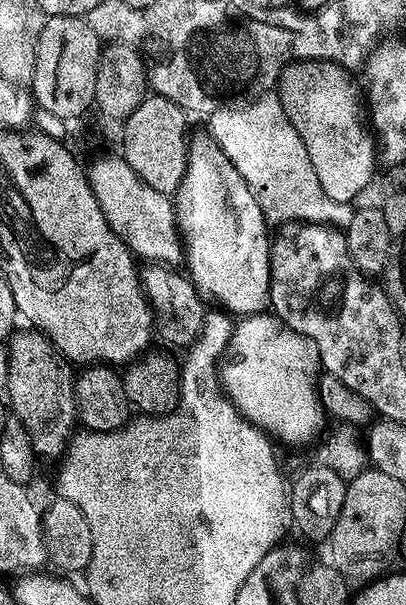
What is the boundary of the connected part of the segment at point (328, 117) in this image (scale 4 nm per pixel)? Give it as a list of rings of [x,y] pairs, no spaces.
[[[297,60],[277,77],[279,101],[309,150],[309,162],[317,170],[321,190],[346,204],[355,202],[366,190],[377,165],[377,141],[365,123],[360,85],[358,88],[351,76],[348,69],[332,60]]]

